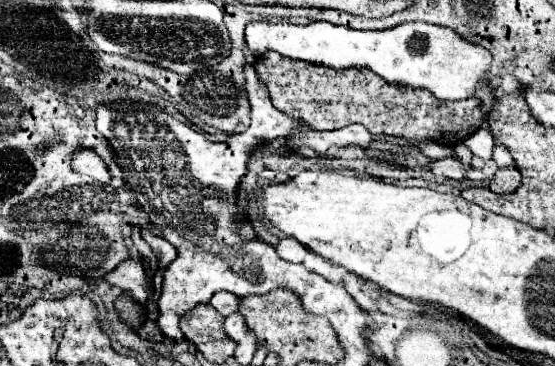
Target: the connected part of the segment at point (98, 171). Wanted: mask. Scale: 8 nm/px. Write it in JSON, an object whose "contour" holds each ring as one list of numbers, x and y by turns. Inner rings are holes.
{"contour":[[78,150,72,158,72,168,78,174,88,174,88,176,100,180,102,184,108,184,112,180,108,166,94,150]]}

